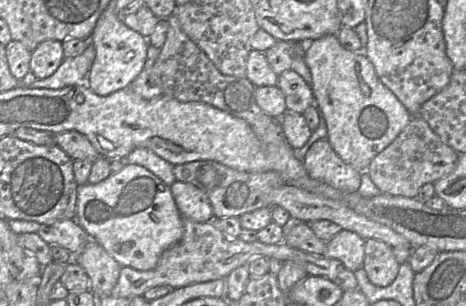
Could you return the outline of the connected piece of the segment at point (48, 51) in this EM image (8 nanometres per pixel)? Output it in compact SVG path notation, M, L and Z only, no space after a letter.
M45 40L32 52L30 72L37 79L51 76L64 59L62 41Z

